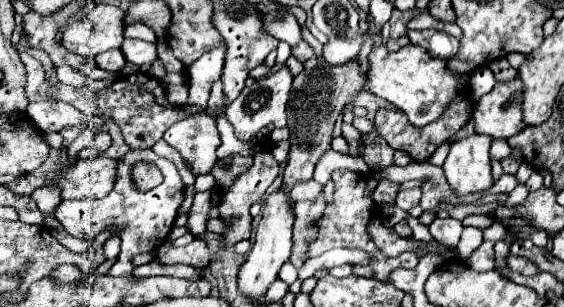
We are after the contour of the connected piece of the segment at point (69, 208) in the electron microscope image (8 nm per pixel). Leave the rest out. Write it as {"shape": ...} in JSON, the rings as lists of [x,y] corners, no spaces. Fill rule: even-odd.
{"shape":[[[130,150],[126,156],[122,156],[118,160],[116,184],[106,198],[102,198],[102,200],[84,198],[84,200],[60,202],[56,208],[56,218],[70,236],[84,238],[84,240],[94,240],[108,226],[118,226],[120,240],[122,240],[122,256],[118,258],[116,266],[110,268],[110,274],[124,278],[124,276],[132,276],[132,270],[134,270],[134,266],[130,262],[132,256],[136,256],[140,252],[152,252],[152,250],[156,250],[158,242],[164,242],[168,238],[182,202],[184,202],[184,184],[182,184],[182,178],[180,178],[176,166],[170,160],[156,156],[152,150]],[[140,160],[154,162],[160,168],[160,172],[164,174],[164,182],[160,186],[152,188],[150,192],[138,192],[132,182],[132,176],[130,176],[132,164],[136,164]]]}

